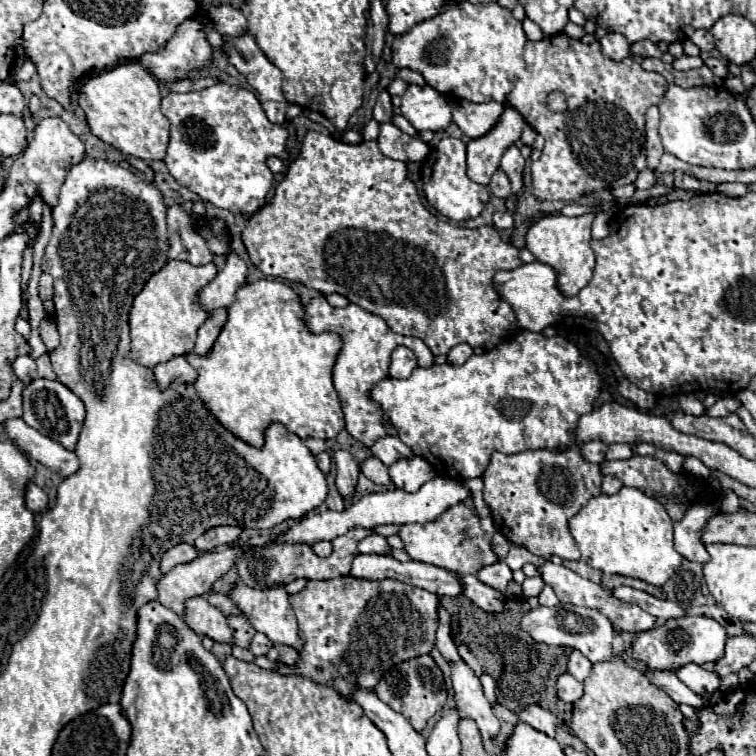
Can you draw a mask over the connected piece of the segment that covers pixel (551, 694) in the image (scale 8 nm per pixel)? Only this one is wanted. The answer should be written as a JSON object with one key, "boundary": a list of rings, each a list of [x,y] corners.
{"boundary":[[[459,595],[459,597],[443,597],[441,605],[447,607],[449,613],[451,613],[451,637],[453,637],[453,641],[461,641],[461,643],[469,645],[471,651],[477,655],[479,663],[483,665],[485,673],[489,673],[495,679],[495,683],[499,687],[499,693],[501,693],[501,697],[497,701],[501,705],[505,705],[513,713],[519,713],[519,711],[523,711],[523,707],[529,707],[529,705],[537,703],[537,705],[541,705],[541,707],[545,707],[549,711],[550,709],[551,711],[554,710],[553,714],[557,716],[560,724],[572,732],[570,723],[573,706],[570,707],[568,703],[562,701],[557,695],[557,691],[555,691],[557,677],[567,671],[567,659],[569,659],[571,649],[567,649],[567,647],[551,647],[551,645],[545,645],[545,643],[535,643],[535,639],[531,639],[531,635],[527,635],[521,629],[523,611],[529,611],[525,599],[513,599],[513,597],[507,599],[507,607],[503,611],[499,611],[499,613],[487,613],[487,611],[479,609],[475,603],[471,603],[463,595]]]}

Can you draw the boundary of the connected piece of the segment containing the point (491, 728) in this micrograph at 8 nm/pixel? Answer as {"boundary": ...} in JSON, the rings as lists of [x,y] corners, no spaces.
{"boundary":[[[449,661],[449,667],[451,667],[451,679],[453,679],[457,709],[463,713],[463,717],[469,717],[477,723],[481,737],[497,735],[499,721],[491,711],[491,703],[483,695],[479,677],[463,661],[459,661],[459,663]]]}

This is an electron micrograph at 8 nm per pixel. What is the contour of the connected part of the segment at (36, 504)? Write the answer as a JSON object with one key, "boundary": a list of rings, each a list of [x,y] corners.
{"boundary":[[[29,483],[27,495],[25,495],[25,505],[33,513],[43,513],[47,509],[47,495],[35,483]]]}

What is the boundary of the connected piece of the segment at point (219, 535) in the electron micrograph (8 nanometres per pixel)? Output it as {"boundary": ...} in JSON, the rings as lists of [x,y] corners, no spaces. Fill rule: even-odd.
{"boundary":[[[229,525],[227,527],[213,527],[195,541],[195,547],[199,551],[213,551],[219,545],[227,545],[227,543],[237,541],[239,535],[241,535],[241,527],[229,527]]]}

